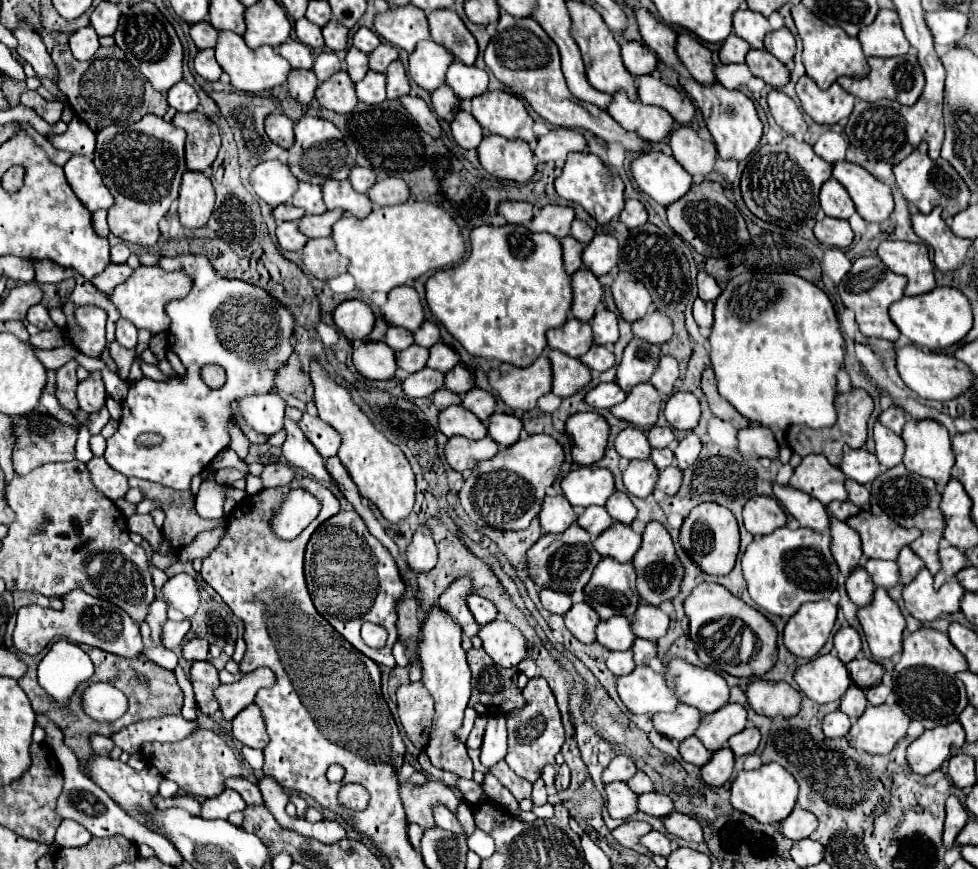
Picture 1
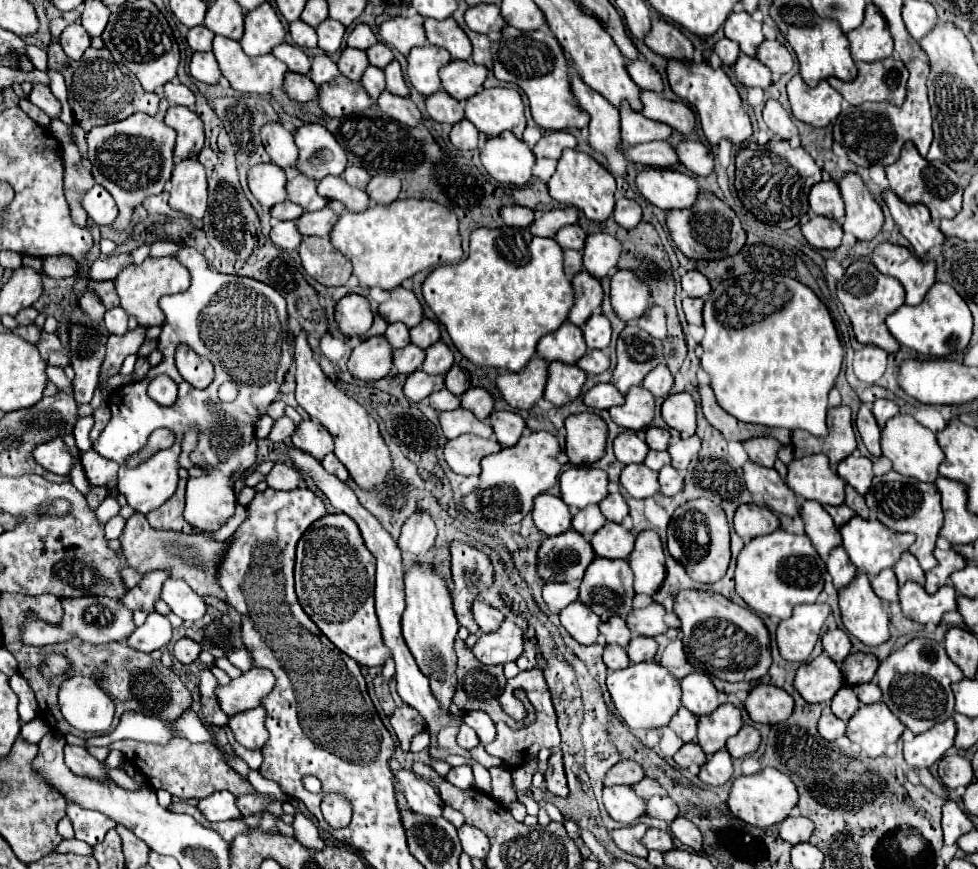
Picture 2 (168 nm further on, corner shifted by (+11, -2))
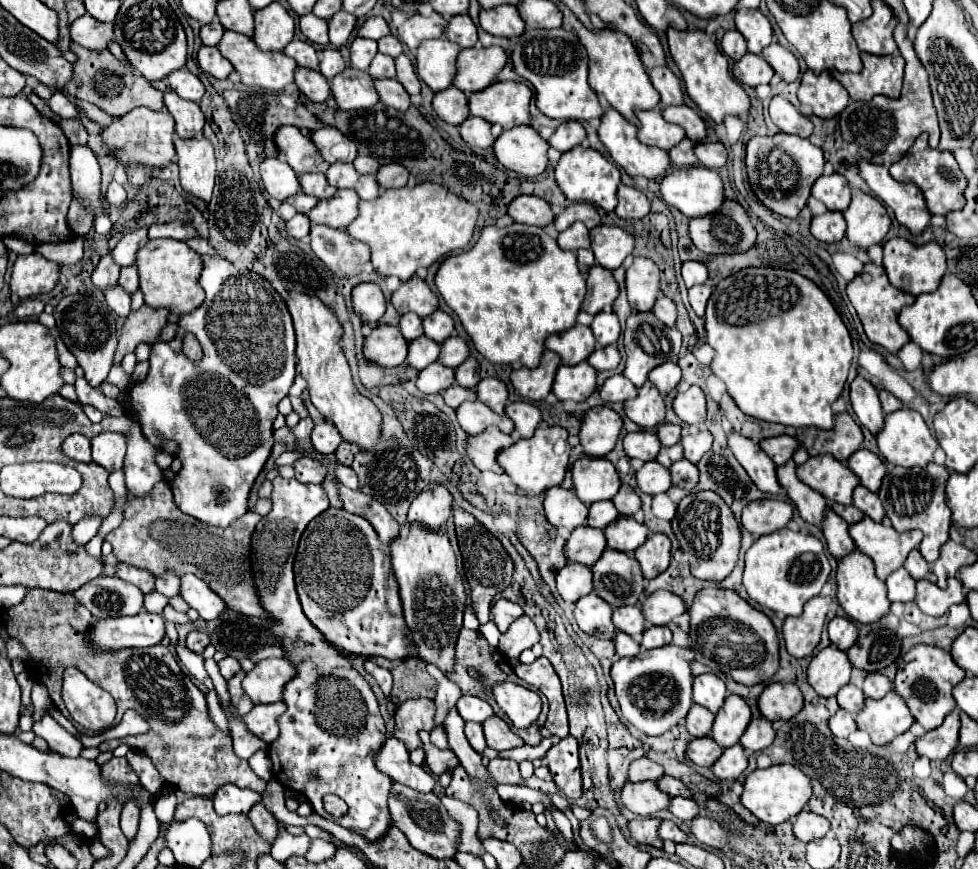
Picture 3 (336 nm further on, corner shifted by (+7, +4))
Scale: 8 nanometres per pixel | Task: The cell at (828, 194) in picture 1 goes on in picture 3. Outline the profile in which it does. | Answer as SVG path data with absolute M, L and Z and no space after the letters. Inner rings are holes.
M833 173L829 177L821 175L815 181L811 195L823 201L829 211L845 211L851 201L851 189L847 185L847 179L839 173Z

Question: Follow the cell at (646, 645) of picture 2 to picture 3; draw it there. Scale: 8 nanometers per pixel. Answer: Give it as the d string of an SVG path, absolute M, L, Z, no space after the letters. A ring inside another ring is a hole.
M649 625L643 631L643 639L641 639L641 649L657 649L657 647L665 647L671 641L671 631L669 627L653 627Z

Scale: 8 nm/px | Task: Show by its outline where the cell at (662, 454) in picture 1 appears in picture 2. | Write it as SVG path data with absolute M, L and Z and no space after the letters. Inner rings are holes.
M651 451L649 455L647 455L647 459L645 459L645 465L649 467L649 469L653 469L653 471L661 471L665 465L669 465L671 463L671 457L669 457L669 453L667 451Z

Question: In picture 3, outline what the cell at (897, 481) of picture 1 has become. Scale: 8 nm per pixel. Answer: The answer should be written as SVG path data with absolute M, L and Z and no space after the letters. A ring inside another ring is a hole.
M929 463L927 467L913 467L913 469L893 467L883 477L883 483L879 489L879 499L885 507L885 513L891 525L897 531L907 531L907 529L923 531L925 537L919 545L919 551L927 563L935 563L939 559L941 545L949 539L947 531L951 527L951 511L945 505L947 479L949 479L949 471L937 463Z

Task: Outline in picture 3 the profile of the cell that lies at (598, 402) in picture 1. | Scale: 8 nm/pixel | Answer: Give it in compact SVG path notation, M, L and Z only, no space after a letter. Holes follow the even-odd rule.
M613 375L603 383L599 395L605 403L617 403L617 401L623 403L623 401L631 399L633 395L637 395L637 389L623 375Z

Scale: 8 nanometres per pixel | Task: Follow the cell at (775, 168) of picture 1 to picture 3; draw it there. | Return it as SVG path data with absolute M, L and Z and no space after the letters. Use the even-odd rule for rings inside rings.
M777 133L773 137L753 137L747 143L747 177L757 199L769 207L773 213L795 219L805 207L811 187L817 177L823 175L823 151L815 147L809 139Z

